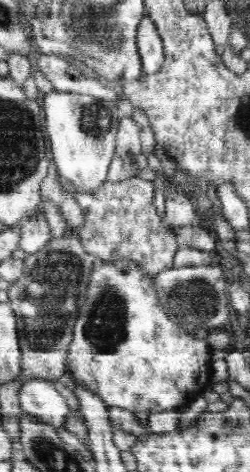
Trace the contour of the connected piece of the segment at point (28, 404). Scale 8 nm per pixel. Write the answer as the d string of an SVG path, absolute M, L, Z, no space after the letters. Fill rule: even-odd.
M32 379L24 382L19 403L23 412L53 427L63 426L70 414L70 406L56 389L54 381Z

